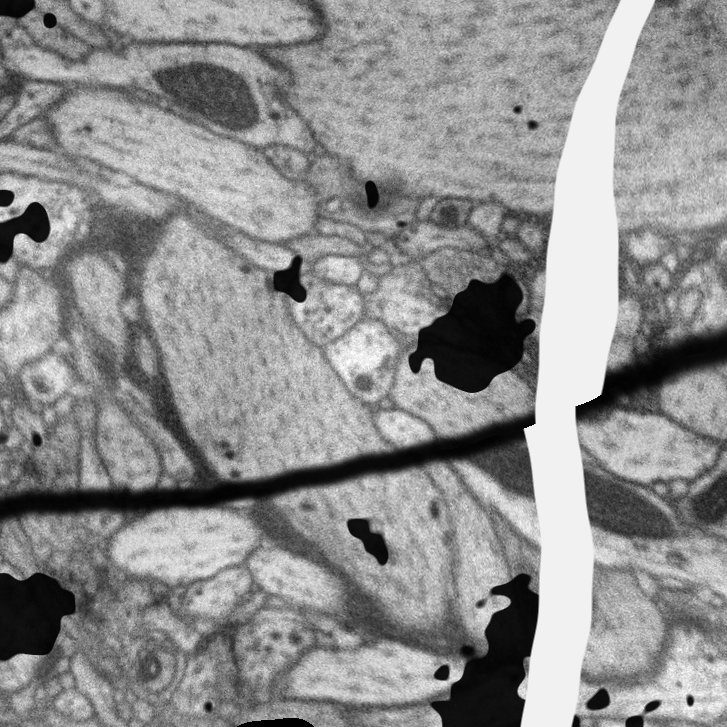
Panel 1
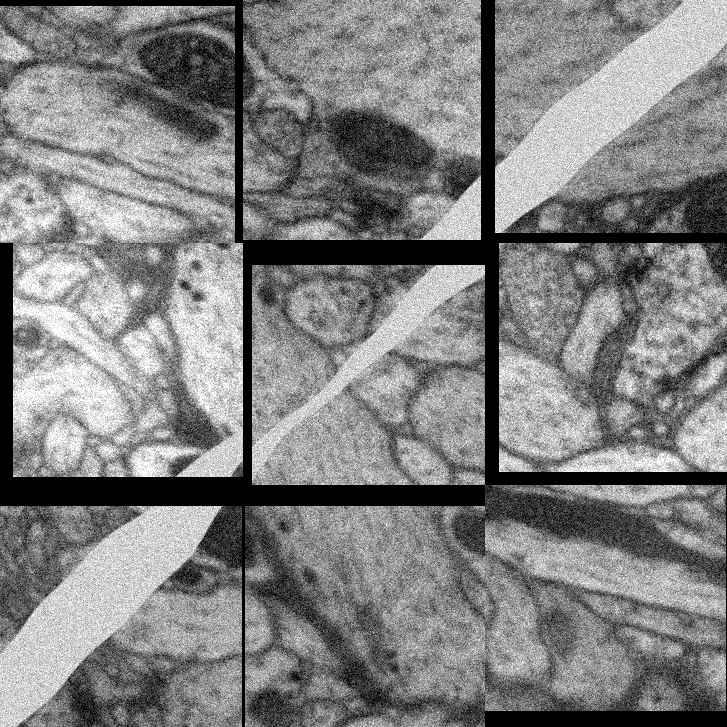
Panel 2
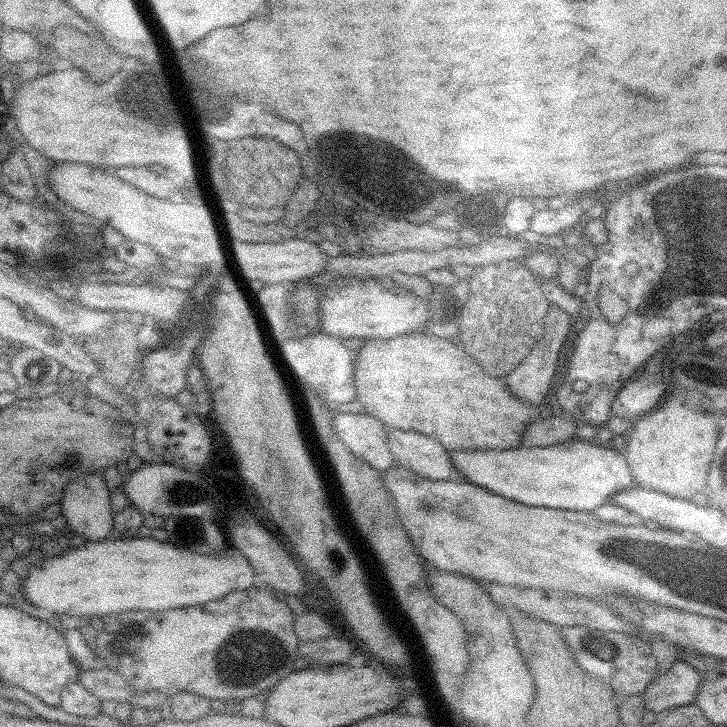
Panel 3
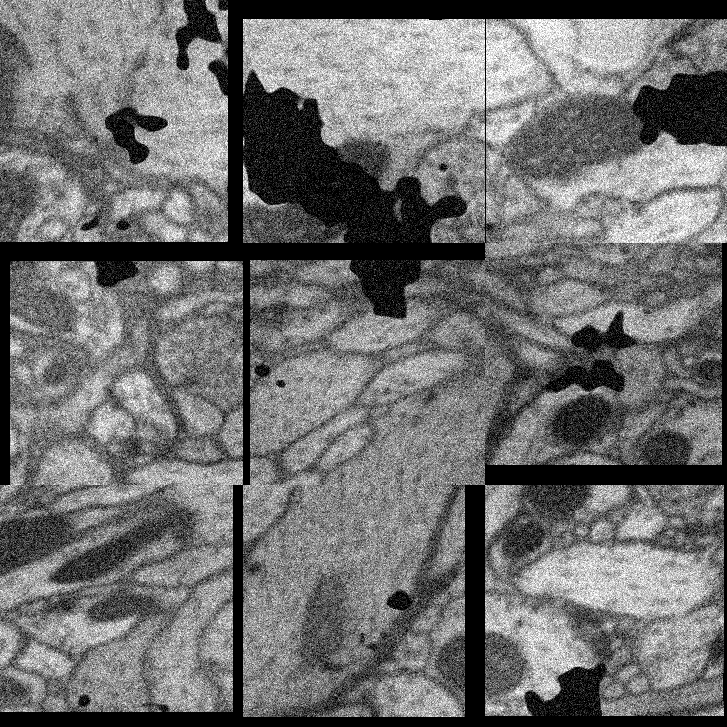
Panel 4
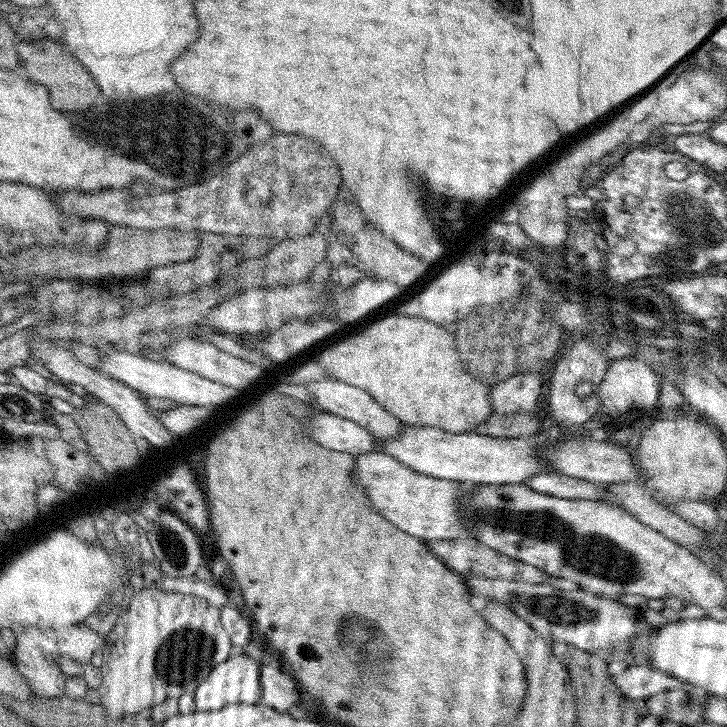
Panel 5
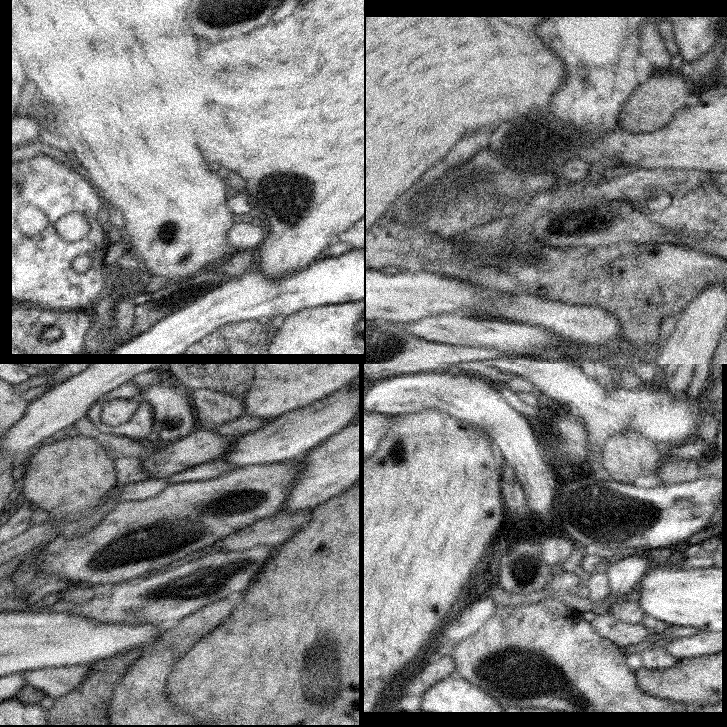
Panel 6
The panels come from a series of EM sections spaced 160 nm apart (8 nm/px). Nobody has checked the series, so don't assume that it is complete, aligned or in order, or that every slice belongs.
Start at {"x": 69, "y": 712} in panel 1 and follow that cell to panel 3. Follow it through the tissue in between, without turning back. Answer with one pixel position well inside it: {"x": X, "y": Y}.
{"x": 74, "y": 699}

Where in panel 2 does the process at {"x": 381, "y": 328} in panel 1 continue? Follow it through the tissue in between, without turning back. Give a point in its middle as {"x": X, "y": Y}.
{"x": 381, "y": 380}

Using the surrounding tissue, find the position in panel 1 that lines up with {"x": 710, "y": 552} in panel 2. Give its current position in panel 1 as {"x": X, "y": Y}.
{"x": 721, "y": 534}

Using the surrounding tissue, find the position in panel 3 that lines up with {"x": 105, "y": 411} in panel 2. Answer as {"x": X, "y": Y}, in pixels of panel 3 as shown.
{"x": 130, "y": 441}

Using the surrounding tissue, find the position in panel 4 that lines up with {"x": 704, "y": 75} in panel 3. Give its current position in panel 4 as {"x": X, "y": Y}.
{"x": 25, "y": 53}

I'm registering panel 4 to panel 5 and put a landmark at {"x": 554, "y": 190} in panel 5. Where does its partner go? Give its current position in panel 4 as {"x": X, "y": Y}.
{"x": 126, "y": 204}

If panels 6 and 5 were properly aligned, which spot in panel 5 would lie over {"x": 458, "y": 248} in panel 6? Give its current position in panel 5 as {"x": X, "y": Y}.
{"x": 259, "y": 244}

